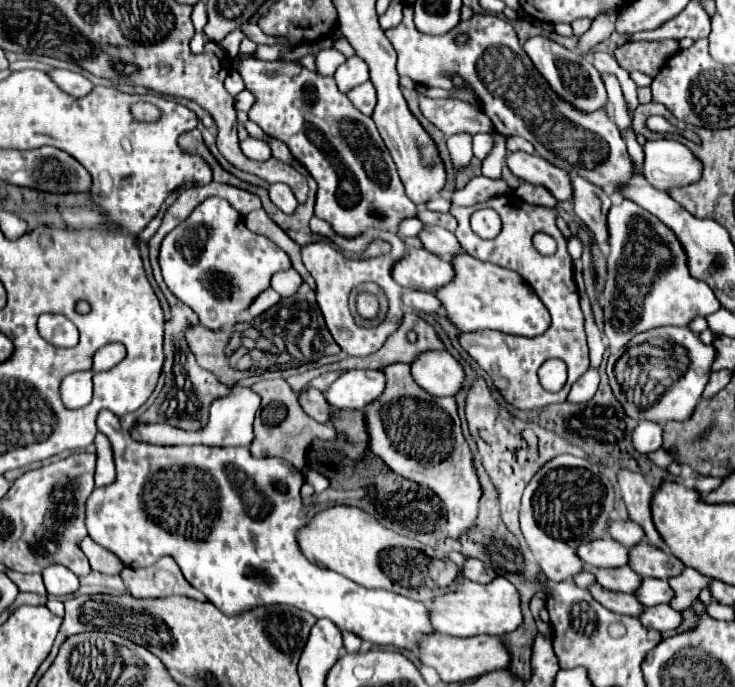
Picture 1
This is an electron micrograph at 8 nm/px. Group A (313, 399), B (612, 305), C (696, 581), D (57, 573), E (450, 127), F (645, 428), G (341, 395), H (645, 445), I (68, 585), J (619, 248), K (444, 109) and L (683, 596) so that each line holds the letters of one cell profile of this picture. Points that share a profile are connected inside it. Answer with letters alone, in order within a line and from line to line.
A
B J
C L
D I
E K
F H
G

